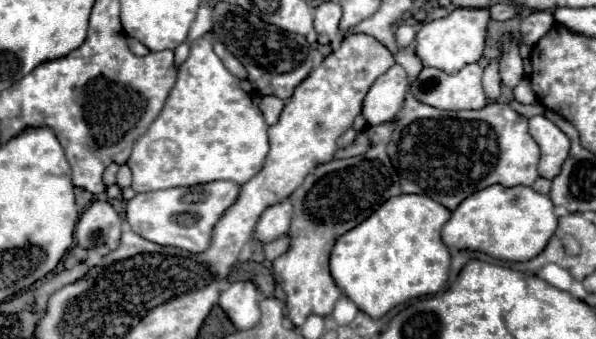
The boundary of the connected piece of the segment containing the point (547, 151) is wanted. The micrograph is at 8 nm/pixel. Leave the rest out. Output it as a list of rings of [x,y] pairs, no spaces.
[[[545,116],[529,118],[529,134],[541,148],[539,176],[553,180],[569,156],[569,138]]]

